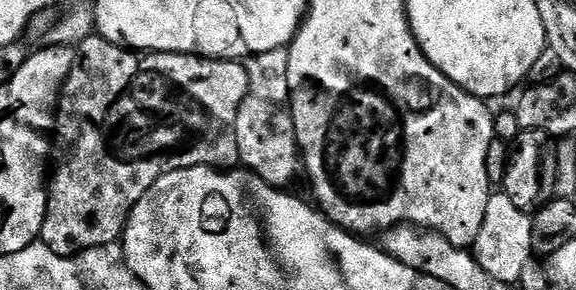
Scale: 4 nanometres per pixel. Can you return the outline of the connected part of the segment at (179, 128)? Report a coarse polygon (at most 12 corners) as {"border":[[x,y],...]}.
{"border":[[76,44],[40,242],[118,242],[172,171],[233,169],[232,59]]}

